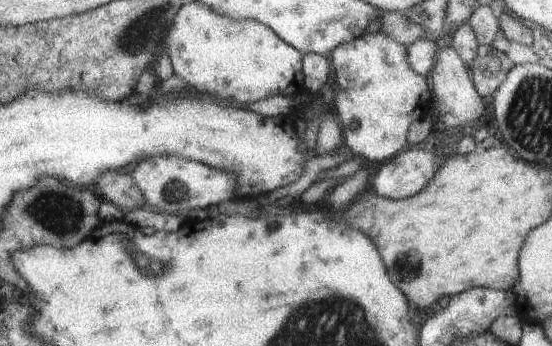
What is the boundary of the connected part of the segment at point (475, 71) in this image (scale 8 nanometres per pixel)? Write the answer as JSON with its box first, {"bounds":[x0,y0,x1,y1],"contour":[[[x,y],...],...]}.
{"bounds":[468,44,512,98],"contour":[[[478,44],[476,57],[468,69],[475,92],[481,98],[492,95],[506,78],[510,68],[512,64],[502,52],[490,45]]]}

